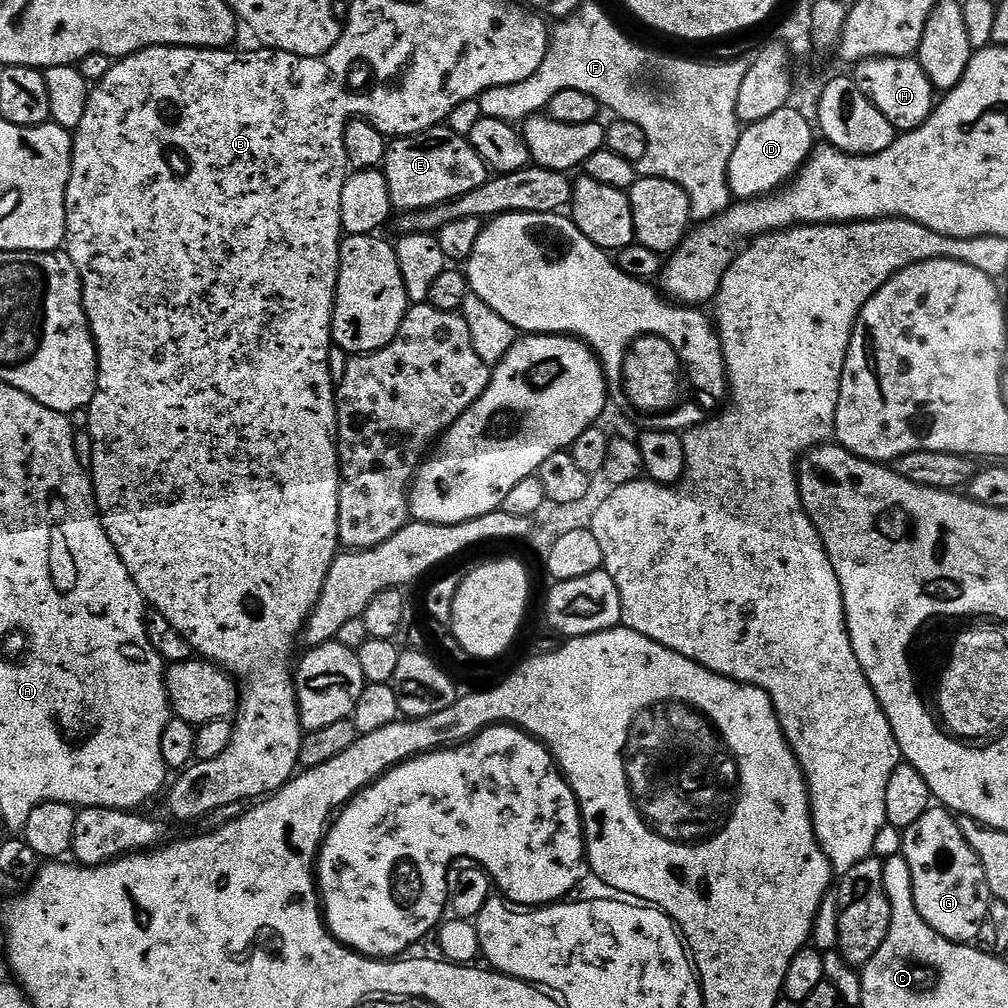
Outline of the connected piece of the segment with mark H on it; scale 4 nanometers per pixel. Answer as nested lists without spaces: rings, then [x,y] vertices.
[[[876,56],[873,60],[862,60],[850,74],[854,87],[860,95],[892,124],[897,133],[911,132],[927,118],[934,107],[932,81],[925,76],[919,63],[912,58]]]

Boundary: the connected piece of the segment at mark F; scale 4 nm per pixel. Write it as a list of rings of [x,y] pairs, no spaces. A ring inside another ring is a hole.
[[[585,3],[575,14],[561,19],[560,24],[551,29],[548,49],[542,64],[530,78],[510,86],[491,88],[476,100],[481,117],[502,120],[509,124],[525,121],[543,111],[550,100],[562,90],[582,90],[594,98],[601,109],[609,108],[613,117],[625,124],[633,124],[644,139],[644,152],[635,161],[634,168],[641,177],[668,180],[684,191],[691,206],[691,217],[698,222],[710,220],[724,212],[732,202],[727,186],[728,153],[727,144],[740,132],[740,123],[736,118],[736,100],[738,86],[746,74],[747,61],[732,60],[726,64],[699,64],[696,60],[660,60],[652,68],[652,76],[668,87],[665,96],[651,96],[640,88],[632,88],[632,72],[644,64],[640,48],[632,40],[620,33],[620,28],[600,12],[596,4]]]

